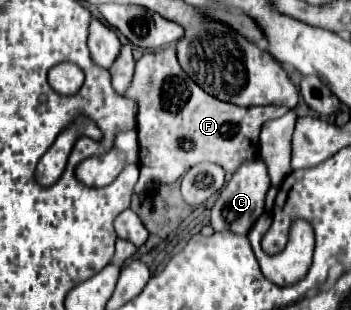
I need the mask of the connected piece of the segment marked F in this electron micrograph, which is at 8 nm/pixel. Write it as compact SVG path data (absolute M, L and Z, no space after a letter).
M146 52L136 60L136 70L126 90L128 98L138 100L140 122L140 178L134 192L140 194L148 186L172 184L196 162L218 162L226 172L234 174L246 160L258 154L258 134L264 122L284 116L284 106L250 106L240 108L206 94L180 68L176 56L158 56Z

